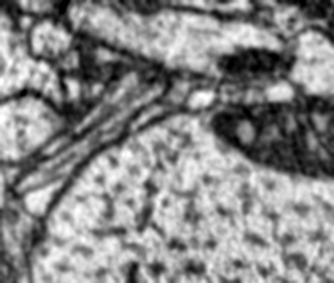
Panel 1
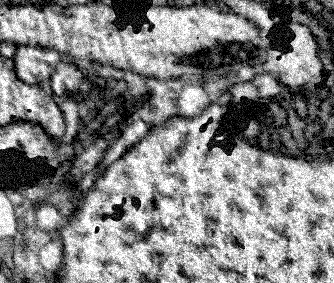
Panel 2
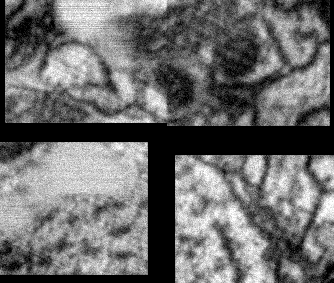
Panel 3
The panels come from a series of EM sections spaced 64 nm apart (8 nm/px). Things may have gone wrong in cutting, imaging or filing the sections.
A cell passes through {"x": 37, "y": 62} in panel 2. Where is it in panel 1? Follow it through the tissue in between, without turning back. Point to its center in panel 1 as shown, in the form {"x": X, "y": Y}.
{"x": 49, "y": 39}

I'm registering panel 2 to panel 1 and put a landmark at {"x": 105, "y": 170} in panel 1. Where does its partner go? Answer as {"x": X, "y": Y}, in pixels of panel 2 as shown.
{"x": 109, "y": 182}

